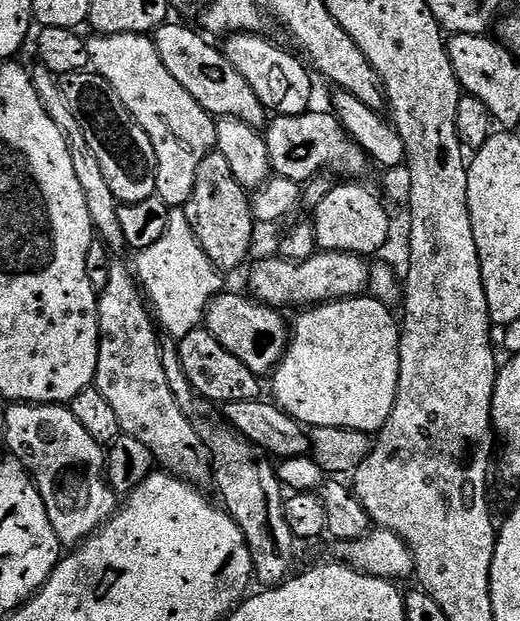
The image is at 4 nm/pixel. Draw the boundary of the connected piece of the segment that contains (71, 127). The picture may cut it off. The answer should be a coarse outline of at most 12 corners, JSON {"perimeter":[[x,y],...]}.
{"perimeter":[[44,64],[31,69],[34,90],[62,130],[95,235],[125,251],[121,203],[94,150]]}

